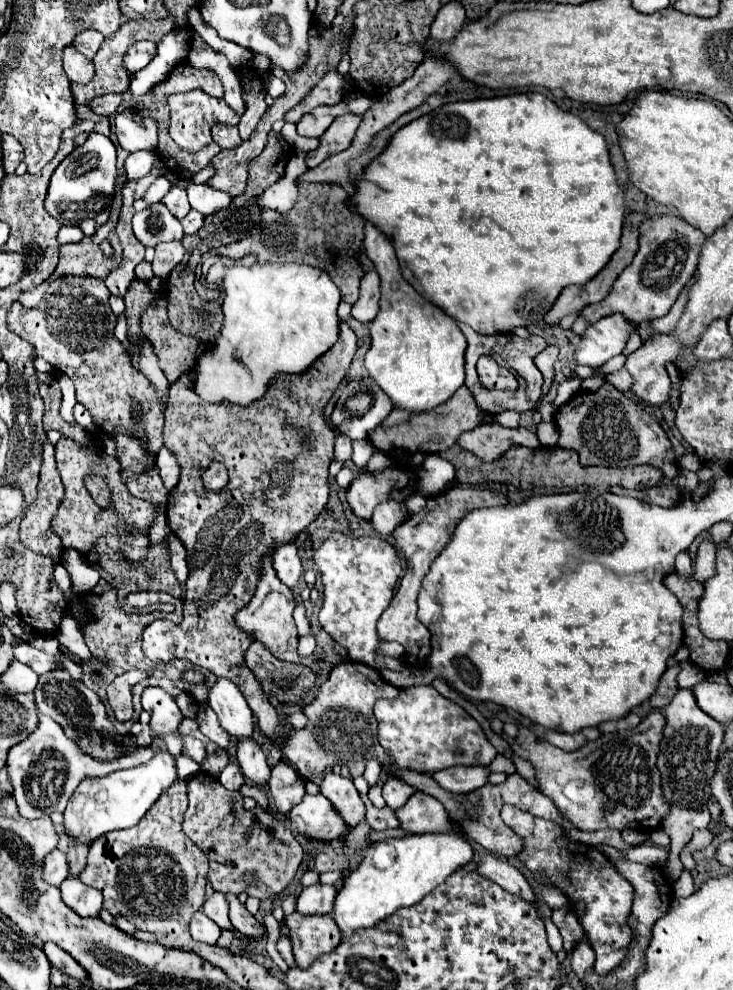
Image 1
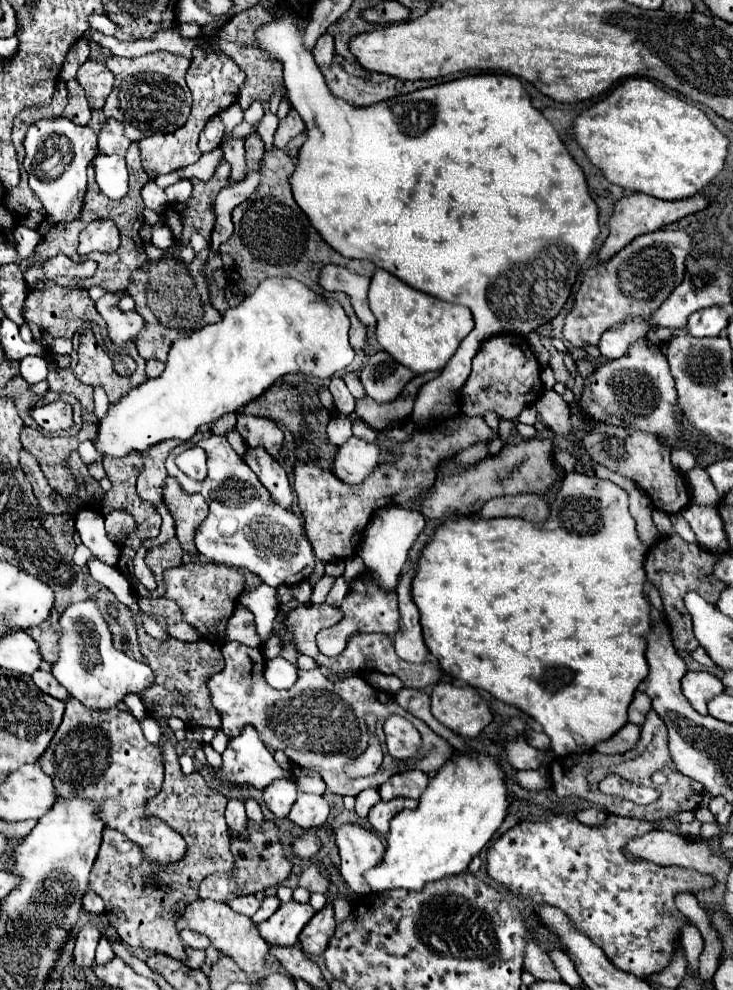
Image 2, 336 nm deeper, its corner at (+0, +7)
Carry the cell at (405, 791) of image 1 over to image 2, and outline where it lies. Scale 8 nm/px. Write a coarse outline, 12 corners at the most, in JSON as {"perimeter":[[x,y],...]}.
{"perimeter":[[411,769],[379,787],[383,801],[417,799],[429,777]]}

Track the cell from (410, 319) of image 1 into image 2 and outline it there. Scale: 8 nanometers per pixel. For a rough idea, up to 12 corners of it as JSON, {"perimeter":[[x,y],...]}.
{"perimeter":[[383,269],[369,307],[379,345],[417,375],[441,371],[473,329],[467,307]]}

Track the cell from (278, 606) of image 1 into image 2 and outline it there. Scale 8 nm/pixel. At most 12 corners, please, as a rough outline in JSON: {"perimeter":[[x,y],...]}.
{"perimeter":[[237,605],[225,641],[259,647],[253,613]]}

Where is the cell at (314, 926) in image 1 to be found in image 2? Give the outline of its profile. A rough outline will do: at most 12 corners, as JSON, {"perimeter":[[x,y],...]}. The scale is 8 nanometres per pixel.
{"perimeter":[[327,903],[299,935],[307,955],[321,955],[335,933],[333,907]]}

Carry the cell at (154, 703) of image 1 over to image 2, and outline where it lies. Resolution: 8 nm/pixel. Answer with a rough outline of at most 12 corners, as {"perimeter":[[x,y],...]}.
{"perimeter":[[69,697],[37,763],[61,799],[97,803],[145,859],[185,839],[145,811],[163,783],[143,733],[121,749],[121,709]]}

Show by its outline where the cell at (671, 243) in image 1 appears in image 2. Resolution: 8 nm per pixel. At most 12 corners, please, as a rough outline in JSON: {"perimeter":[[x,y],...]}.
{"perimeter":[[659,229],[589,267],[563,337],[583,349],[649,319],[691,239]]}

